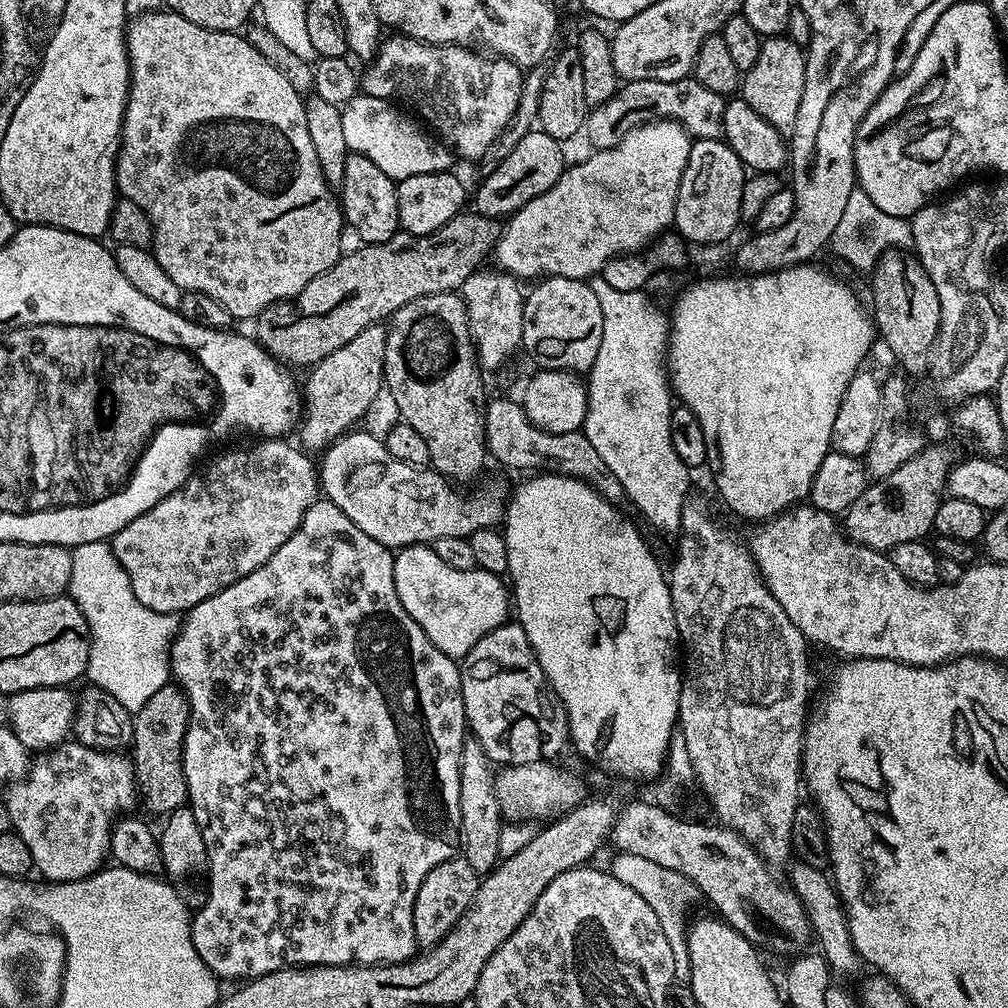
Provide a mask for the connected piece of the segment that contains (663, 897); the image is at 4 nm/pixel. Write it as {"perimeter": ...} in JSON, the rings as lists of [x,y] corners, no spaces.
{"perimeter":[[[616,852],[613,857],[610,865],[608,865],[608,871],[612,877],[618,879],[618,882],[630,886],[636,894],[640,894],[649,903],[651,910],[657,915],[662,925],[663,933],[666,935],[668,943],[670,943],[670,950],[673,951],[675,981],[677,983],[687,983],[691,979],[692,971],[689,966],[686,910],[696,900],[699,901],[700,895],[697,888],[684,875],[660,867],[656,862],[639,857],[638,854]]]}

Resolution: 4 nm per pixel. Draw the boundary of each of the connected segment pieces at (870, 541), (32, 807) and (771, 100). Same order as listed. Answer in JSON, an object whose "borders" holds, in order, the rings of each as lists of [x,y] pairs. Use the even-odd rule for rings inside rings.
{"borders":[[[[925,446],[917,456],[910,458],[910,462],[906,462],[906,466],[898,466],[894,474],[881,480],[873,479],[868,489],[843,513],[842,527],[848,539],[885,554],[891,553],[892,548],[898,546],[898,542],[924,540],[927,532],[933,531],[934,514],[938,514],[938,506],[946,492],[948,471],[952,469],[953,463],[954,457],[946,449]]],[[[65,742],[58,744],[54,748],[50,748],[39,753],[40,756],[35,757],[34,763],[31,765],[27,776],[22,780],[9,783],[7,785],[8,793],[2,796],[2,802],[8,807],[8,813],[12,819],[12,828],[22,838],[22,842],[26,842],[26,846],[30,846],[30,854],[32,855],[32,863],[35,871],[41,872],[43,879],[48,882],[59,882],[69,880],[82,880],[86,876],[92,875],[93,872],[99,872],[105,867],[106,861],[110,856],[112,846],[112,826],[114,821],[121,814],[128,814],[133,811],[132,807],[138,804],[138,789],[136,786],[136,765],[123,751],[119,752],[99,752],[96,748],[91,748],[86,744],[78,744],[75,742]]],[[[788,34],[769,36],[761,43],[758,58],[742,76],[739,95],[763,120],[777,130],[791,130],[798,118],[798,106],[802,106],[802,90],[806,86],[805,49],[795,44]]]]}

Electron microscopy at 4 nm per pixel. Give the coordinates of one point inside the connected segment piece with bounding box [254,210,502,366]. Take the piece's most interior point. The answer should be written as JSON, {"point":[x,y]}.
{"point":[366,287]}

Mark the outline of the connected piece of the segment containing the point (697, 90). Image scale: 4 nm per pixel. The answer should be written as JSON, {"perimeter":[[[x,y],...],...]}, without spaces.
{"perimeter":[[[695,78],[686,80],[675,80],[674,82],[654,82],[653,80],[629,80],[621,83],[620,89],[613,94],[606,102],[602,102],[598,107],[591,109],[586,117],[586,136],[588,132],[588,140],[593,145],[593,149],[599,150],[602,148],[613,148],[615,144],[620,144],[622,138],[627,132],[632,132],[634,129],[640,127],[651,117],[654,120],[679,120],[684,125],[684,129],[688,131],[689,136],[696,140],[719,140],[724,135],[724,105],[726,103],[725,97],[719,96],[714,90],[709,90],[708,87],[702,86],[702,82],[698,82]]]}

